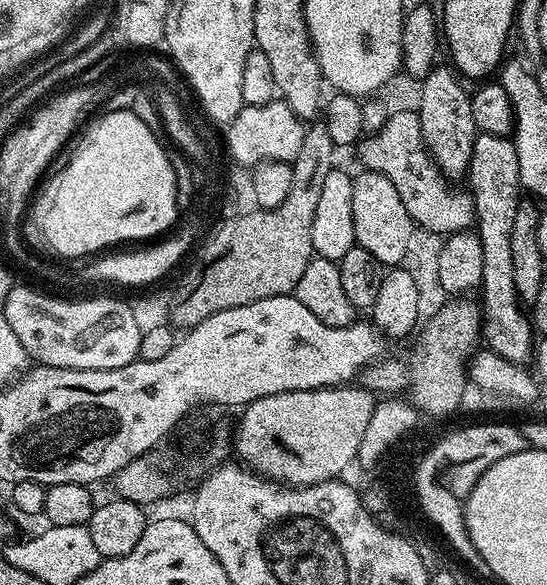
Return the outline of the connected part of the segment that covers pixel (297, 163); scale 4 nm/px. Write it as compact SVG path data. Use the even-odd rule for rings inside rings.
M317 121L306 130L303 145L299 149L299 157L295 157L291 164L291 193L287 193L287 201L279 205L274 211L252 209L245 211L239 221L232 226L225 227L211 241L211 245L203 247L199 258L192 264L189 272L184 272L185 288L177 296L179 305L172 313L172 322L178 328L194 327L199 321L219 313L223 309L235 309L239 305L251 305L255 301L263 301L267 297L279 297L296 292L299 277L303 277L303 269L307 269L310 259L315 252L311 245L311 221L315 221L315 209L319 205L319 193L323 189L323 180L327 173L335 169L333 163L335 148L331 137L327 137L324 122Z

